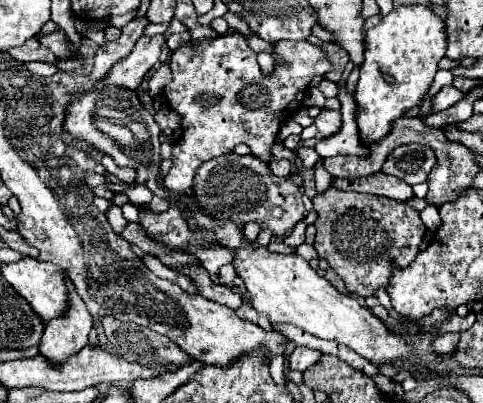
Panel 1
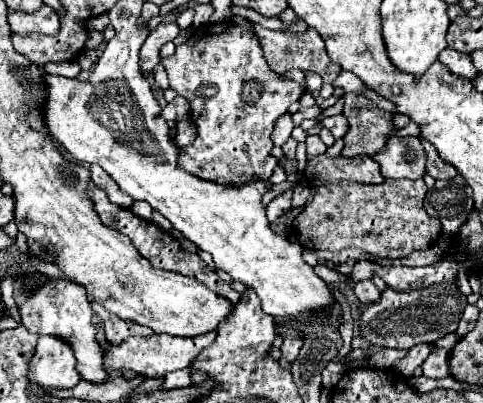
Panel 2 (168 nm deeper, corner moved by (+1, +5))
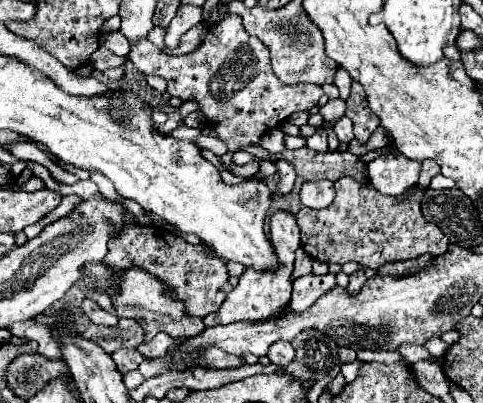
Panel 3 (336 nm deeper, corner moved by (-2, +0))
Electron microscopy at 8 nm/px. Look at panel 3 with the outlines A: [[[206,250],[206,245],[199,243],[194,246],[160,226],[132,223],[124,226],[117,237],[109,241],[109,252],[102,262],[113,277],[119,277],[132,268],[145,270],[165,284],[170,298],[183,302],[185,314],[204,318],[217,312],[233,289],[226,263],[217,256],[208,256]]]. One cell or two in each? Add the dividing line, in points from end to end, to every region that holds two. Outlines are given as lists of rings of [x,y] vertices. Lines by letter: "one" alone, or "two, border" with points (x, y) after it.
A: one

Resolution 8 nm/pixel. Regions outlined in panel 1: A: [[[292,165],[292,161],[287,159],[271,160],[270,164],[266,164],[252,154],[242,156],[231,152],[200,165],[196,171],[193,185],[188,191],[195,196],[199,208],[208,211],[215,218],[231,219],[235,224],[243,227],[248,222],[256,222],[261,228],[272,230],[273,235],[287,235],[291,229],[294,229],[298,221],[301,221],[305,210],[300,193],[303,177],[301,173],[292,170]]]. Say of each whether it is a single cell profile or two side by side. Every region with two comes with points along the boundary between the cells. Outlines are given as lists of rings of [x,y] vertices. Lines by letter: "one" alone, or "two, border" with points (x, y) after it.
A: two, border (269, 164), (269, 169), (279, 176), (286, 176), (295, 171)

